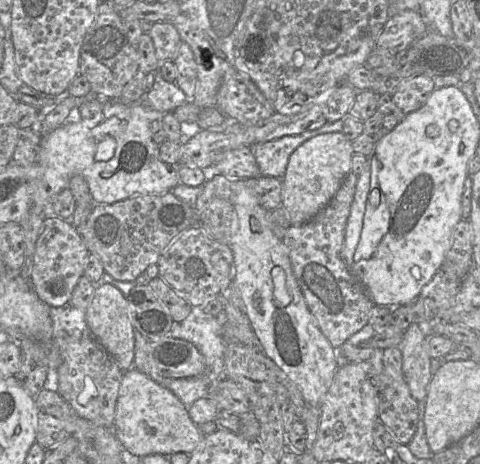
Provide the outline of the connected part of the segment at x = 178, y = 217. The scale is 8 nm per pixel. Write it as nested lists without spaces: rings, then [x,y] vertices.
[[[172,192],[137,195],[109,205],[95,205],[80,234],[89,250],[102,262],[106,273],[122,282],[134,281],[146,269],[157,264],[167,247],[185,230],[198,224],[195,209],[177,198]]]

